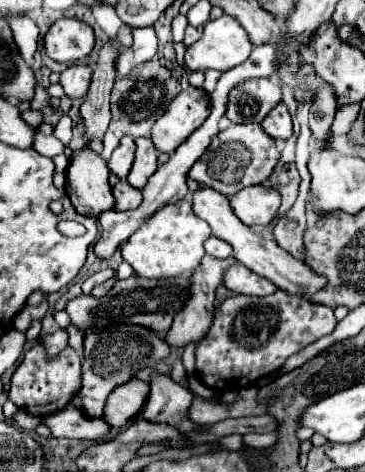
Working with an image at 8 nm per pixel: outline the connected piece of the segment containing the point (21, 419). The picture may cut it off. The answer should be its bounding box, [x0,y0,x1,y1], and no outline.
[16,411,40,431]

